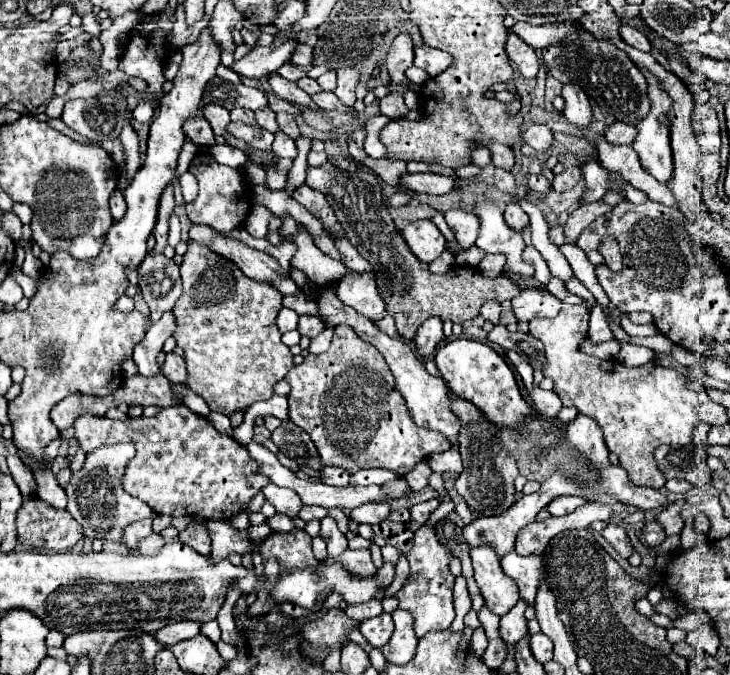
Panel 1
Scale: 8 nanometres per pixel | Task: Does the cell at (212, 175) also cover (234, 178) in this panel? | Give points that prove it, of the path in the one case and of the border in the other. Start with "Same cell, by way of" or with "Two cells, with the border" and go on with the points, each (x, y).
Same cell, by way of (223, 178)

